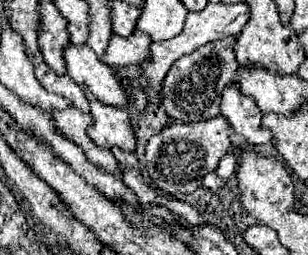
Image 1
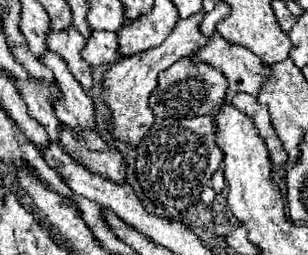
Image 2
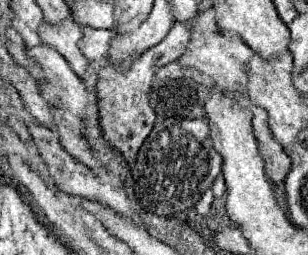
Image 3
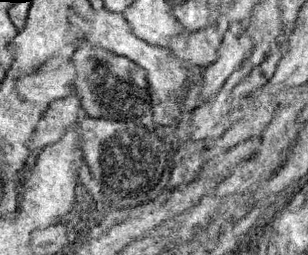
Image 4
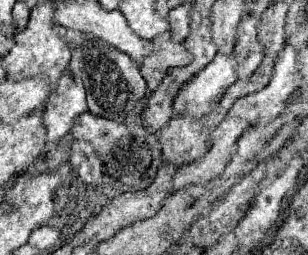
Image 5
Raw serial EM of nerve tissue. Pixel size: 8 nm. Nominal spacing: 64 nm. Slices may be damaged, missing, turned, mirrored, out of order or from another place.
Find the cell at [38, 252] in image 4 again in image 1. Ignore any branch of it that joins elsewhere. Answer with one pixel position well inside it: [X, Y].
[264, 240]

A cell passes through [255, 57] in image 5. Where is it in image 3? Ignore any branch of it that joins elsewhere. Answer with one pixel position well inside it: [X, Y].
[26, 15]

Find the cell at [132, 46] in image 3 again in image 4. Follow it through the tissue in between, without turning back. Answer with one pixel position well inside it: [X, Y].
[151, 17]

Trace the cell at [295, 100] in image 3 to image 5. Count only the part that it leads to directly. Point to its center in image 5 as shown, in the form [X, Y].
[2, 152]

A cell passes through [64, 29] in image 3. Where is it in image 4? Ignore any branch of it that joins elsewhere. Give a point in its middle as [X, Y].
[232, 51]

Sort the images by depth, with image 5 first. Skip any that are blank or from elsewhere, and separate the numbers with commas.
5, 1, 4, 2, 3

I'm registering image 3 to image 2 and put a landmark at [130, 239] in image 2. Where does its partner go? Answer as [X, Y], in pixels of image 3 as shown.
[128, 237]

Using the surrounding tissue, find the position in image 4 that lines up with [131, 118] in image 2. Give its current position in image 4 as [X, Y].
[173, 115]

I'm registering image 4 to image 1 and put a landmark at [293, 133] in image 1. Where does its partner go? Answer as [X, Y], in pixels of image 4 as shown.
[15, 134]

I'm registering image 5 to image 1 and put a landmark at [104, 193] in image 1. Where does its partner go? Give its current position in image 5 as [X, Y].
[202, 195]

